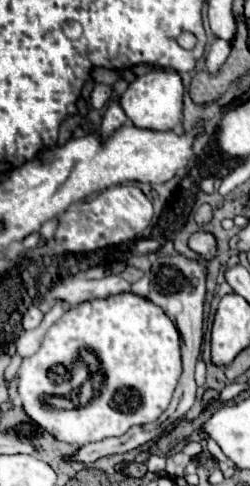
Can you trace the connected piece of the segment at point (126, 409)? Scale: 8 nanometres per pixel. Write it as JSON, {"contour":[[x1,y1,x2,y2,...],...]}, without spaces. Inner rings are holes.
{"contour":[[133,292,109,296,103,300,85,302,69,312,65,312,45,334,43,346,33,356,25,358,19,368,17,390,23,400,25,412,49,434,61,442,71,444,89,444,99,442,109,436,121,436,131,426,155,422,163,410,169,406,177,380,181,376,181,354,179,354,179,332,175,324,161,312,159,306,141,298],[83,352,93,354,99,372,103,374,103,384,99,390,91,392,91,398,83,400,81,386,93,378]]}

